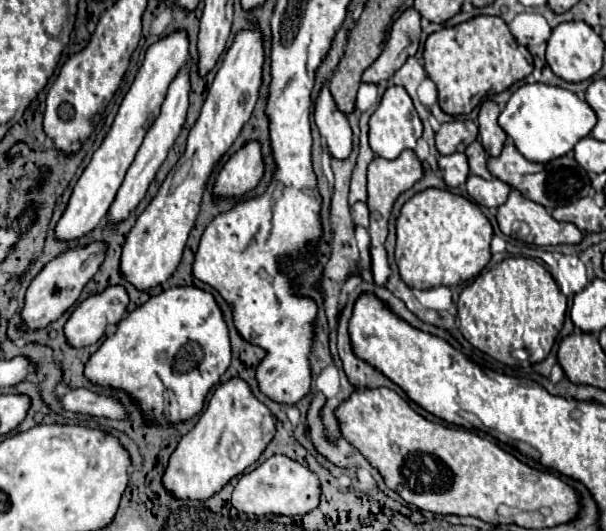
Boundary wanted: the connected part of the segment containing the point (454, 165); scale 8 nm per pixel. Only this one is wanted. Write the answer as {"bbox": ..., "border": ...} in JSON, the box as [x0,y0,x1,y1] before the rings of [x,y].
{"bbox":[439,153,469,187],"border":[[[453,153],[453,155],[447,155],[447,157],[441,155],[439,157],[439,169],[443,173],[443,181],[449,187],[457,187],[469,177],[465,153]]]}

